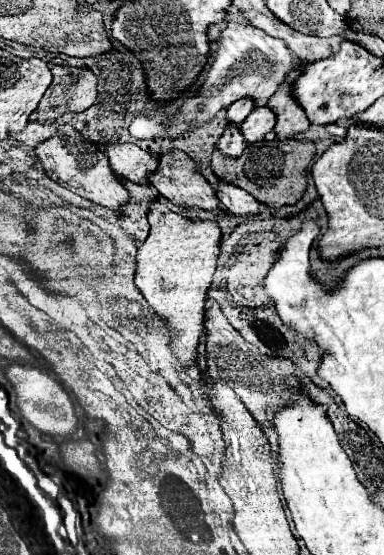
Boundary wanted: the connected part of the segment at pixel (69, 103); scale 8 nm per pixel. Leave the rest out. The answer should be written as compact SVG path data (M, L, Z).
M53 65L53 83L37 107L39 121L53 121L63 113L79 113L95 103L97 79L91 69Z

